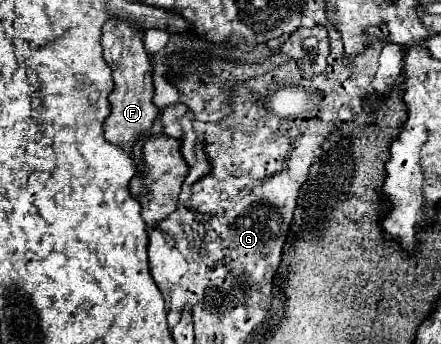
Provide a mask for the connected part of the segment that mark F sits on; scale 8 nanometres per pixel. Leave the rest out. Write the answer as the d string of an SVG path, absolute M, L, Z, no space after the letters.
M122 20L106 22L102 32L104 60L112 68L112 78L114 78L114 90L108 96L112 112L104 120L104 134L108 142L122 148L134 146L140 140L140 136L146 136L158 116L158 108L152 102L154 96L152 64L144 50L142 36L144 34L138 32L132 22L122 22Z

